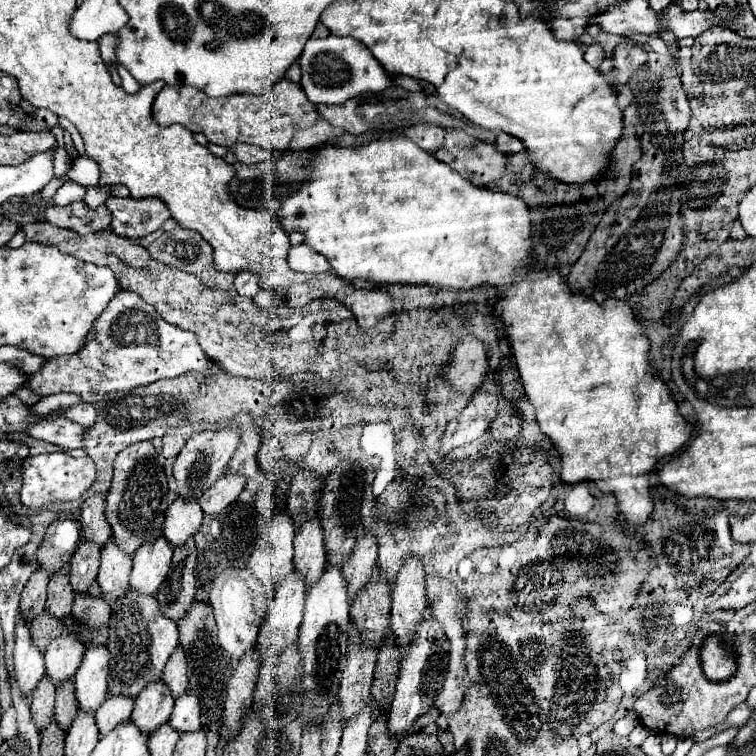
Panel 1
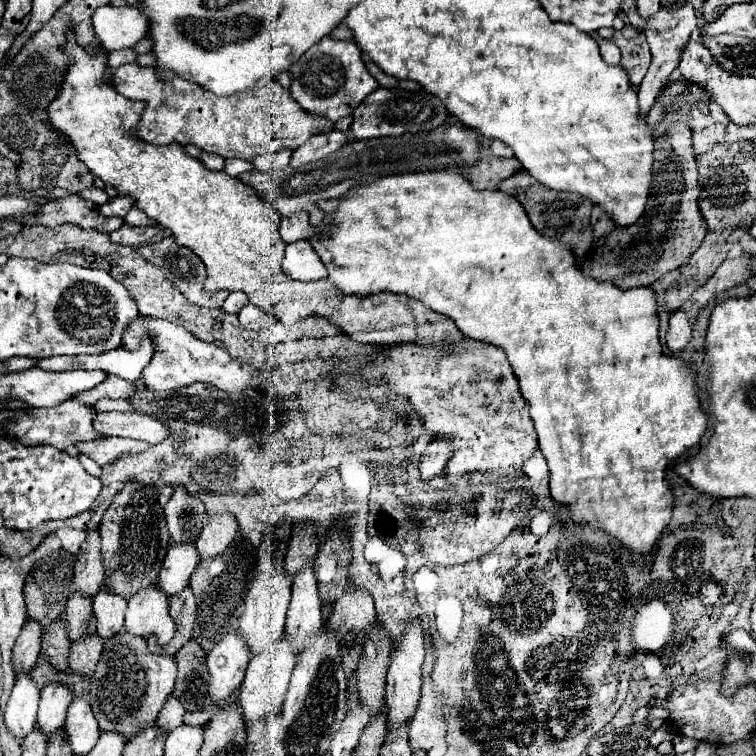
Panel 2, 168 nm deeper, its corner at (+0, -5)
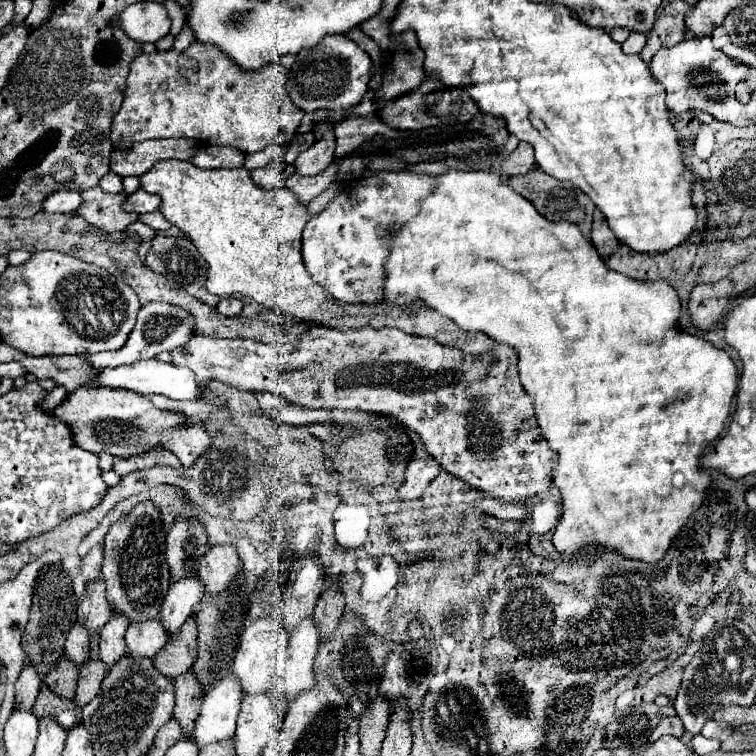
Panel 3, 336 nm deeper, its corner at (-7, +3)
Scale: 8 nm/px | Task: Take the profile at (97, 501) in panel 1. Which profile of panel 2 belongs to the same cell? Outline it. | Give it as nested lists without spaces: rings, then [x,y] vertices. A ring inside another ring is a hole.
[[[97,530],[87,532],[87,540],[81,546],[77,560],[75,560],[75,588],[85,594],[93,596],[103,586],[105,580],[105,568],[101,560],[101,536]]]

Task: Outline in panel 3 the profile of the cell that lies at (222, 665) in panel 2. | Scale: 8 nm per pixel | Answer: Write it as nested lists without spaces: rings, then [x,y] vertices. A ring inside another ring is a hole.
[[[232,676],[220,680],[216,688],[204,696],[204,704],[194,726],[194,742],[198,748],[234,736],[240,702],[240,688],[236,688],[236,680],[232,680]]]

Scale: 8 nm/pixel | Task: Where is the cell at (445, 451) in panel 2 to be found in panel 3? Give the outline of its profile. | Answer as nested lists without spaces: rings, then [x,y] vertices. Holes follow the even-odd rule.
[[[432,456],[410,460],[396,498],[400,502],[412,502],[412,500],[420,498],[424,488],[436,478],[438,472],[440,472],[438,470],[438,462]]]

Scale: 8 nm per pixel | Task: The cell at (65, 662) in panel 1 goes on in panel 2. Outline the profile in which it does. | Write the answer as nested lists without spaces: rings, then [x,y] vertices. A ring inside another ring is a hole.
[[[47,682],[41,690],[41,702],[37,712],[37,726],[51,736],[65,724],[67,708],[73,700],[73,690],[61,682]]]

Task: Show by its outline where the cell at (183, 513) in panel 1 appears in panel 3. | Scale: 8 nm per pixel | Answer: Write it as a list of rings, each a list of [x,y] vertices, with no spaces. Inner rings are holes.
[[[180,580],[180,584],[172,584],[170,590],[168,590],[168,596],[164,598],[164,604],[162,604],[162,610],[160,610],[160,622],[166,630],[166,634],[170,638],[178,636],[182,624],[186,622],[188,616],[192,616],[198,606],[200,606],[200,580]]]

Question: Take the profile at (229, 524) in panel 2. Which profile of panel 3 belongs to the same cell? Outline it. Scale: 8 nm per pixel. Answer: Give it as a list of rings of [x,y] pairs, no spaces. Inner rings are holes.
[[[230,544],[214,546],[200,562],[198,578],[204,584],[204,592],[218,596],[230,588],[238,574],[238,552]]]

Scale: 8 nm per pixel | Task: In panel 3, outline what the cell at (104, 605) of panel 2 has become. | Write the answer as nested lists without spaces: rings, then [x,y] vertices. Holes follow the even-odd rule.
[[[112,616],[108,624],[104,626],[104,632],[100,632],[100,660],[106,666],[106,672],[112,670],[114,664],[126,654],[124,634],[126,634],[128,622],[124,616]]]

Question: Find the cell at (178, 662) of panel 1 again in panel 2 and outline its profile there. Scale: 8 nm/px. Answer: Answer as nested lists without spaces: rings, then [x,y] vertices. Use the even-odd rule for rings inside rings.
[[[171,694],[165,702],[165,706],[161,708],[161,712],[157,716],[157,722],[161,724],[161,728],[165,728],[169,732],[171,728],[177,728],[177,724],[183,722],[183,716],[185,716],[183,704],[179,702],[179,698],[175,694]]]

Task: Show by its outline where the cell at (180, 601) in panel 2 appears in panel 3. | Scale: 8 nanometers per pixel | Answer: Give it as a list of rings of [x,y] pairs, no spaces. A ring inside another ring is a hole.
[[[190,616],[180,630],[180,640],[168,640],[154,660],[154,666],[162,676],[174,682],[180,674],[192,668],[196,660],[196,634],[196,622],[194,616]]]

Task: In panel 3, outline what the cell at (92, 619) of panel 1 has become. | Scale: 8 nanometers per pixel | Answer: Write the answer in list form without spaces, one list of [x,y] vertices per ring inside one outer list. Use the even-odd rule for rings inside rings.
[[[88,660],[88,662],[80,668],[78,690],[76,690],[74,702],[76,702],[80,708],[86,706],[86,704],[100,692],[102,680],[104,680],[104,664],[100,664],[100,660]]]

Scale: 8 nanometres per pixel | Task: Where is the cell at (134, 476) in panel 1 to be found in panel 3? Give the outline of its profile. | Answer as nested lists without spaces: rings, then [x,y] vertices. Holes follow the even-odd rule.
[[[152,502],[138,504],[128,518],[116,522],[110,532],[106,534],[106,546],[104,546],[104,564],[102,564],[102,578],[106,582],[106,600],[110,604],[110,610],[120,612],[126,616],[130,624],[140,624],[146,620],[158,618],[162,600],[168,592],[170,580],[168,580],[168,568],[164,568],[164,524],[160,520],[158,510]]]

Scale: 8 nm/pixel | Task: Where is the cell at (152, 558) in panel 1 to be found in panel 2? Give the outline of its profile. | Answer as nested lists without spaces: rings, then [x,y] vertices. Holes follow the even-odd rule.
[[[151,584],[149,588],[143,588],[129,598],[125,630],[143,638],[155,634],[161,644],[173,638],[175,624],[167,610],[167,594],[161,592],[159,584]]]

